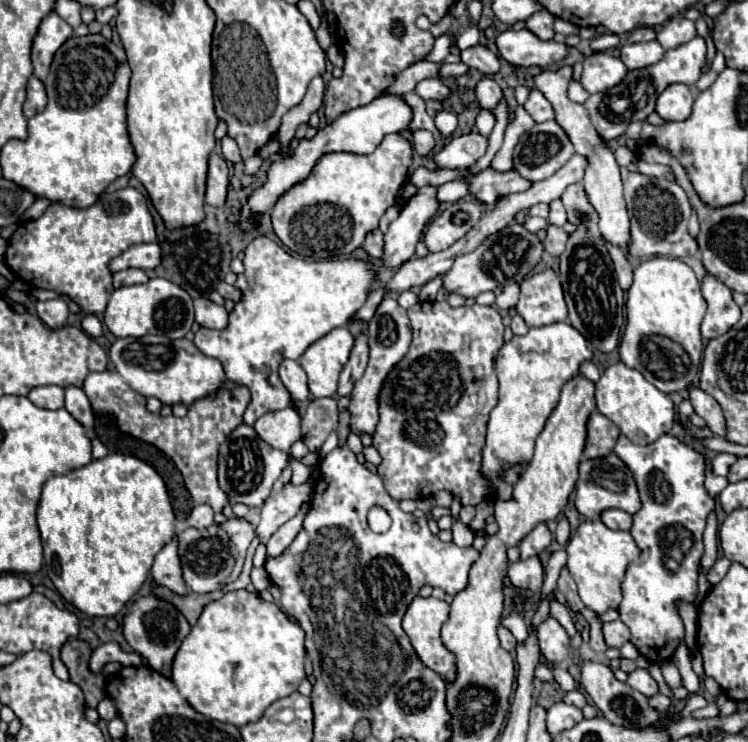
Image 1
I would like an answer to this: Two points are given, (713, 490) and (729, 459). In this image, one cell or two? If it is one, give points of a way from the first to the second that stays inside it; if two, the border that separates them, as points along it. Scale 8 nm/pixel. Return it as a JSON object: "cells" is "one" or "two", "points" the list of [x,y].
{"cells":"two","points":[[709,459],[712,474],[721,477],[727,477]]}

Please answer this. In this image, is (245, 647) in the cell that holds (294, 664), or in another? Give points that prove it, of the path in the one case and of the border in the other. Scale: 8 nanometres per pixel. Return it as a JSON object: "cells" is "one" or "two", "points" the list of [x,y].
{"cells":"one","points":[[270,653]]}

